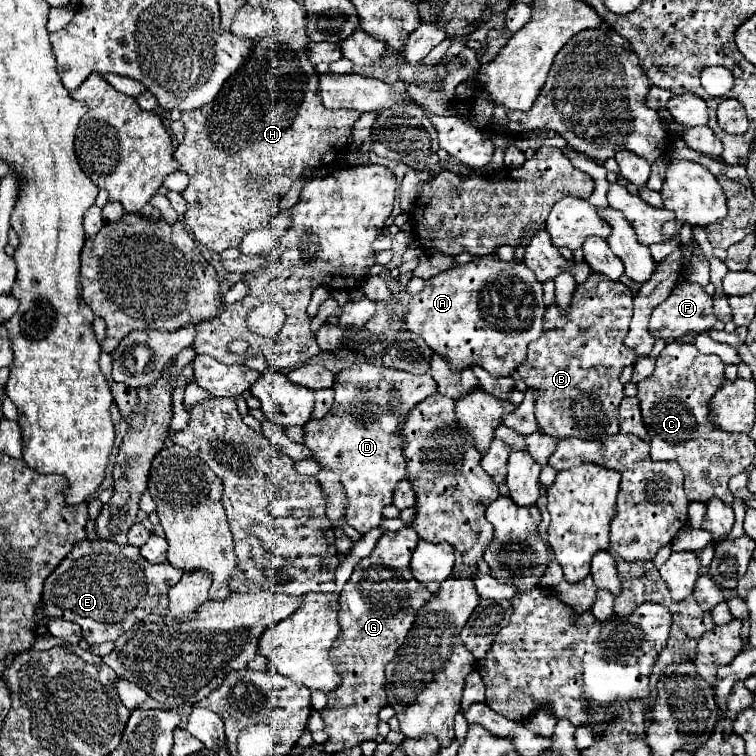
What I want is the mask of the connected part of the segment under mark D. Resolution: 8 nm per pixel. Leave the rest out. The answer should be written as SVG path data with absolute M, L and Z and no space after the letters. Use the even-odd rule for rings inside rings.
M387 369L379 379L379 385L375 385L369 391L377 391L377 387L383 391L397 391L401 395L403 399L401 413L389 407L389 393L381 393L381 399L367 399L369 387L351 387L355 395L337 397L335 409L331 413L327 413L323 419L311 419L307 427L303 427L303 443L309 447L311 457L319 463L321 469L329 469L339 475L347 497L345 519L361 535L381 523L383 519L381 511L385 509L385 505L391 505L395 487L399 485L399 481L407 477L407 467L401 451L403 443L399 433L399 425L405 421L403 415L425 397L437 393L435 379L431 379L429 373L423 375L405 373L405 389L403 389L403 379L401 381L397 379L395 385L393 373L389 373ZM371 413L381 417L371 417Z

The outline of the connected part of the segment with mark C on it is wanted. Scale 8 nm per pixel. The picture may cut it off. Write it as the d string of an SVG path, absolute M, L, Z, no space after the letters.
M669 343L657 357L655 371L637 383L637 397L641 401L643 423L651 435L651 459L653 461L677 461L685 473L685 493L689 501L707 503L711 497L719 497L723 503L733 503L733 493L727 483L733 475L745 471L755 459L755 441L743 433L725 433L709 421L707 403L723 383L723 361L717 355L703 355L693 345Z

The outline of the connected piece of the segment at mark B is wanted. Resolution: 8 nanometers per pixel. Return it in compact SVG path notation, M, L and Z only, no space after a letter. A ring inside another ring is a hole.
M591 273L585 283L575 287L567 313L561 313L557 303L551 303L545 311L545 323L541 337L527 349L527 359L517 367L517 373L529 387L537 391L535 415L541 433L553 437L579 437L587 441L603 439L619 433L619 403L623 395L623 383L619 381L621 371L633 365L635 351L623 343L627 327L633 315L633 293L623 281L603 279L603 275Z

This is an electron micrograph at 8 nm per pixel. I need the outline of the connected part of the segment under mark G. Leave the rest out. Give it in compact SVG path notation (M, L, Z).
M411 527L383 535L375 547L383 551L383 559L379 553L373 553L357 563L351 579L339 595L341 635L333 645L331 659L341 671L341 685L327 693L327 707L321 711L325 723L323 731L329 735L327 743L323 743L323 751L327 753L351 749L361 741L377 737L379 711L387 705L385 667L403 645L417 611L431 599L429 589L419 583L409 569L409 559L417 539L419 535Z

